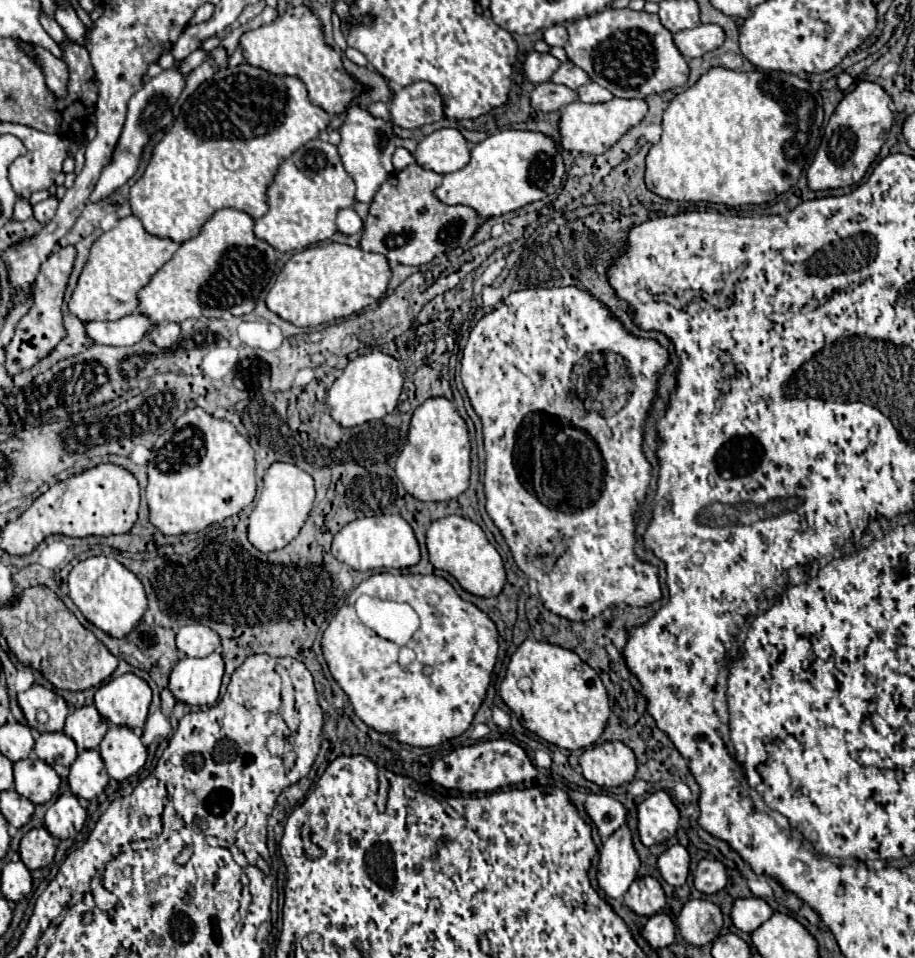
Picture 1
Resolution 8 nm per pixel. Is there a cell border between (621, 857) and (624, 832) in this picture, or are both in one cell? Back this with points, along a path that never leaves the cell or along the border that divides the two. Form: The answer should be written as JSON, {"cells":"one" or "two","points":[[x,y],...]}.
{"cells":"one","points":[[622,857]]}

